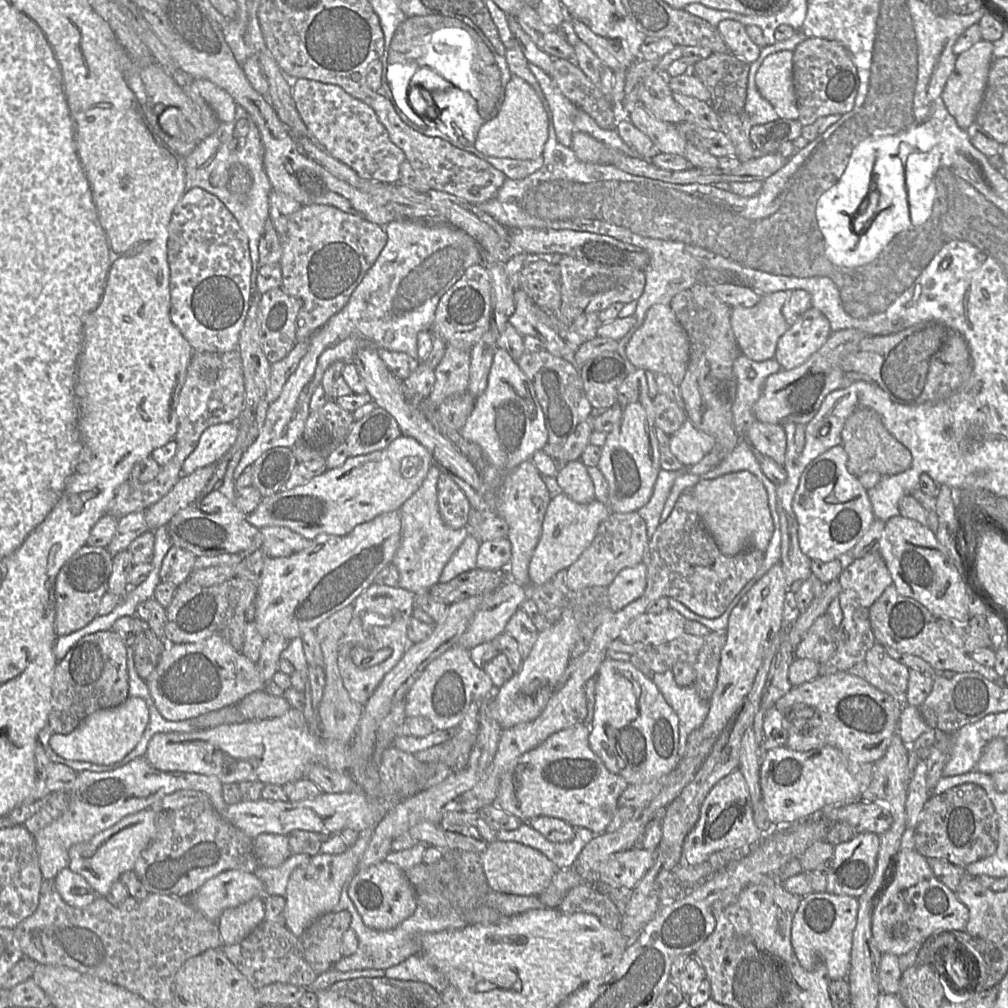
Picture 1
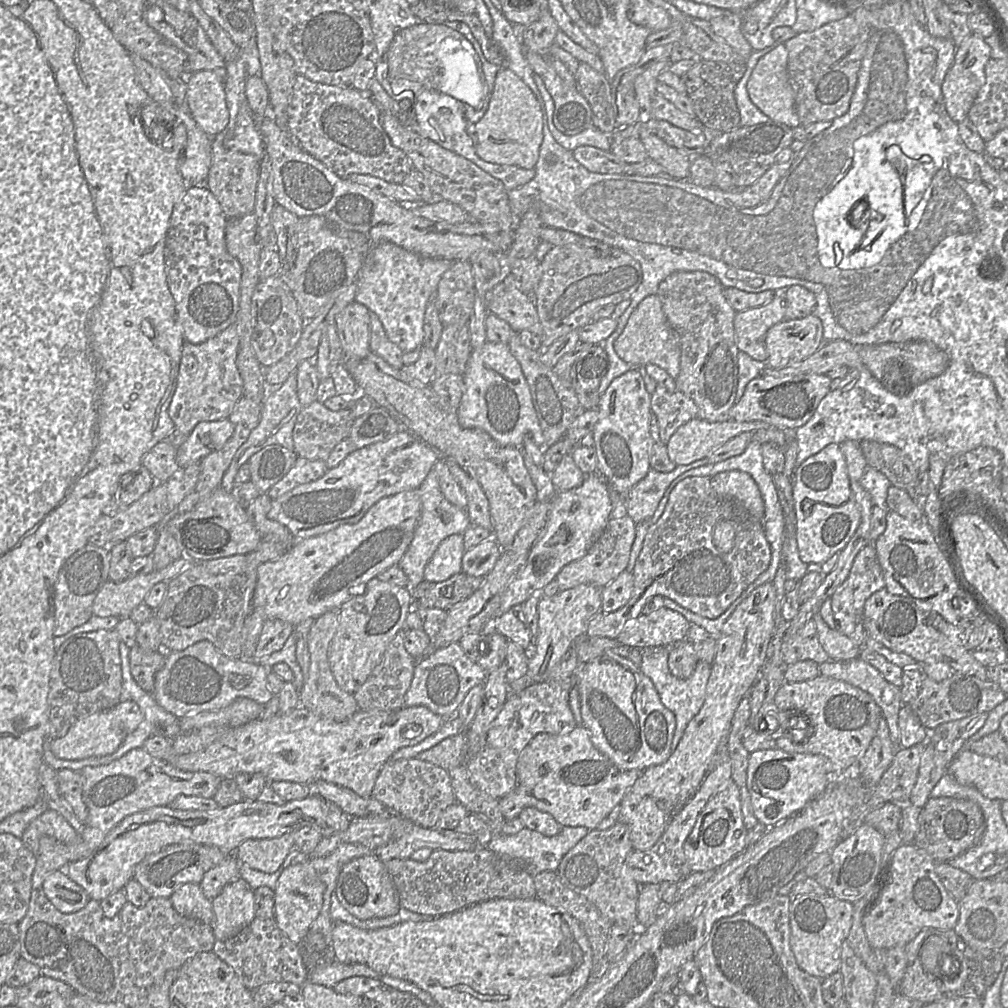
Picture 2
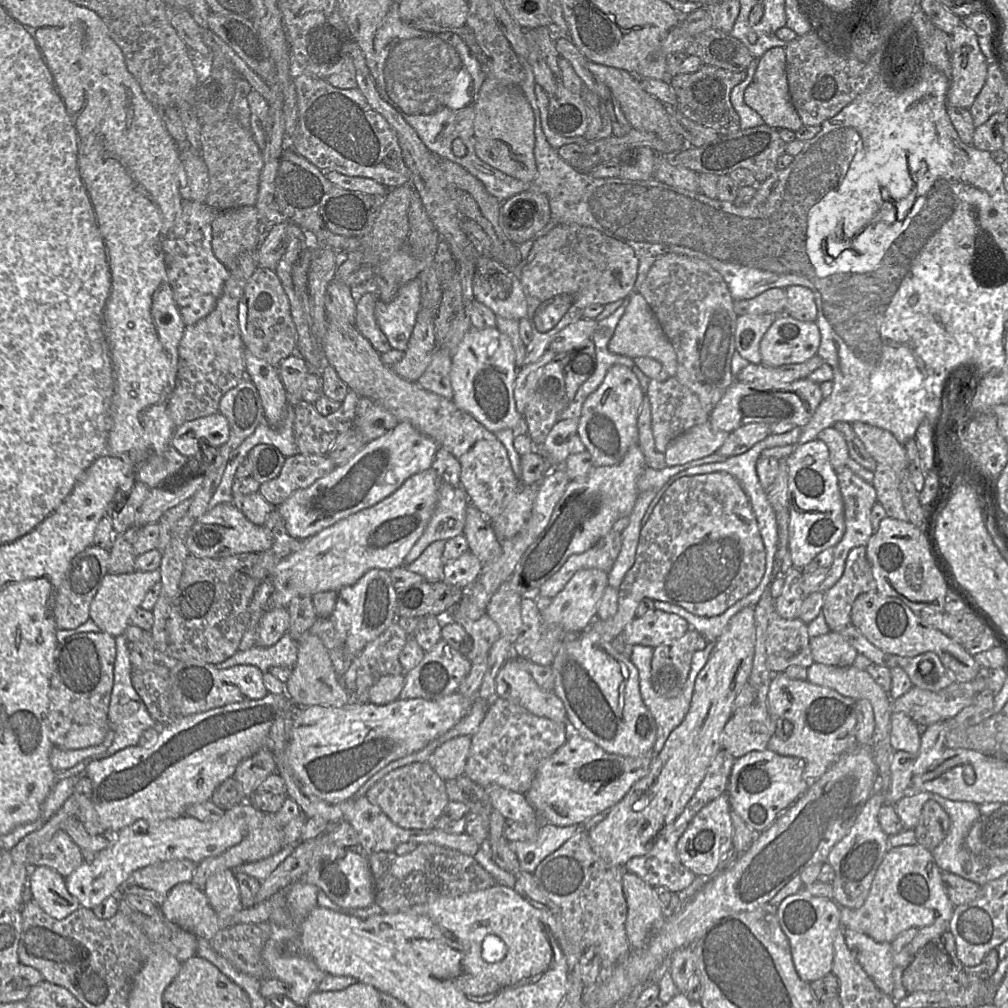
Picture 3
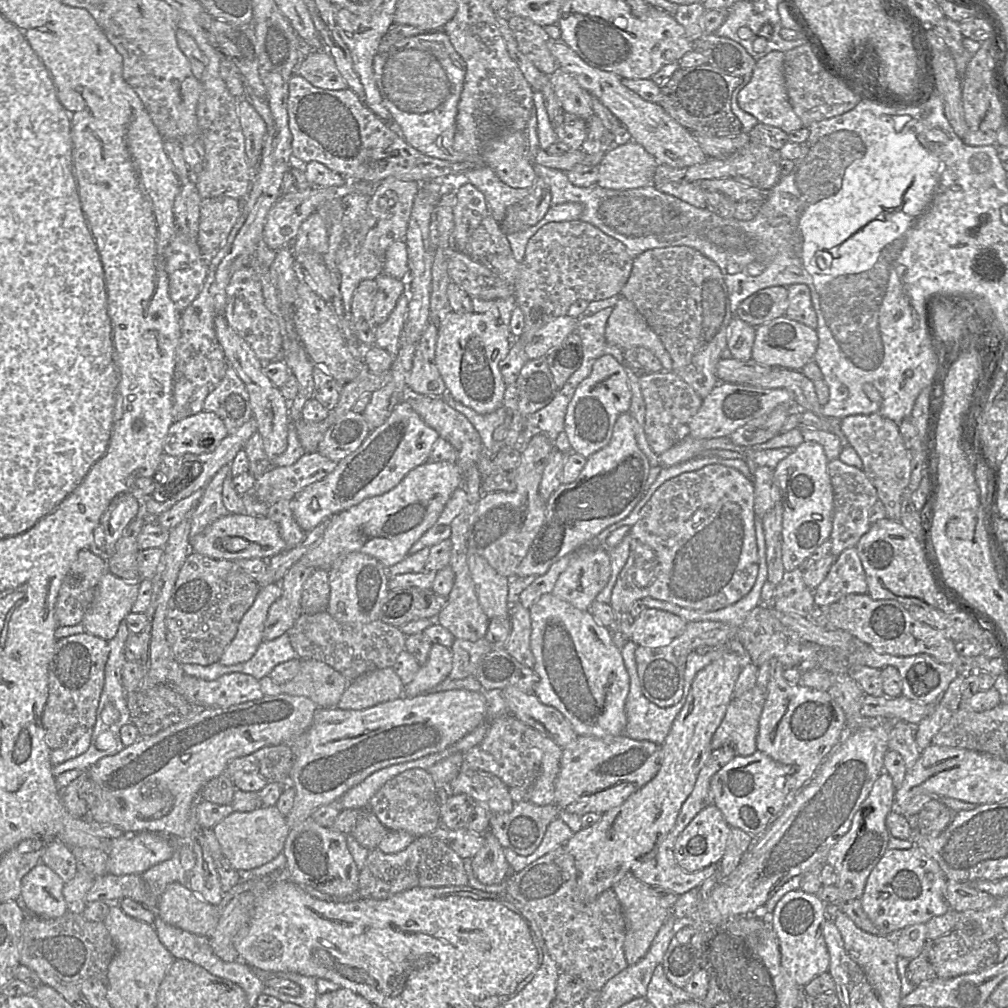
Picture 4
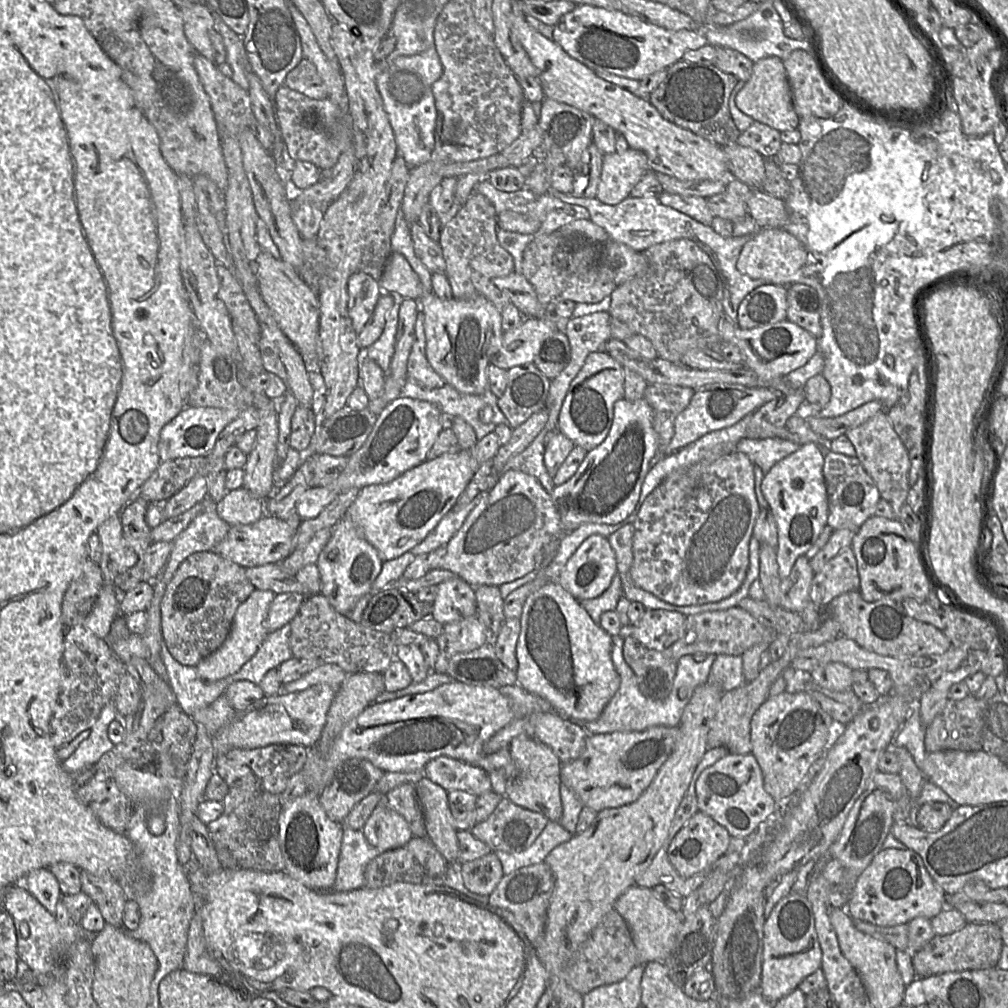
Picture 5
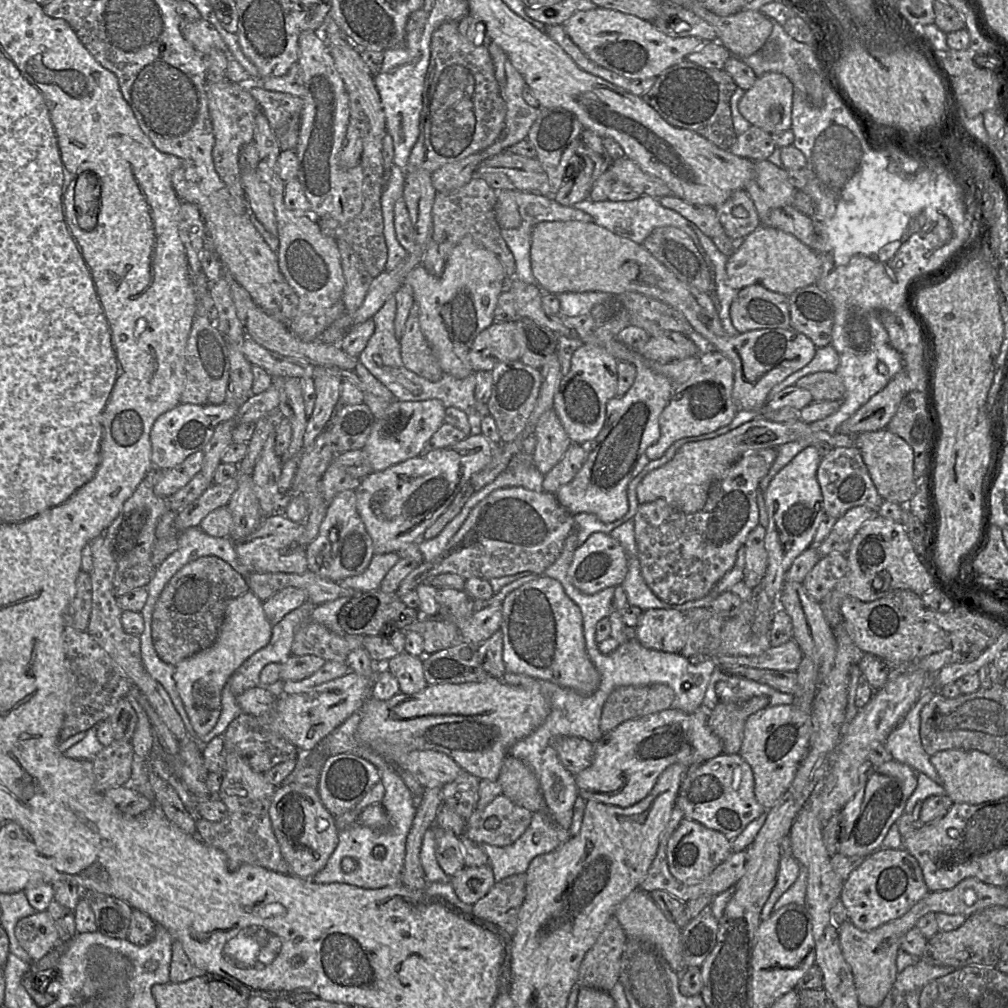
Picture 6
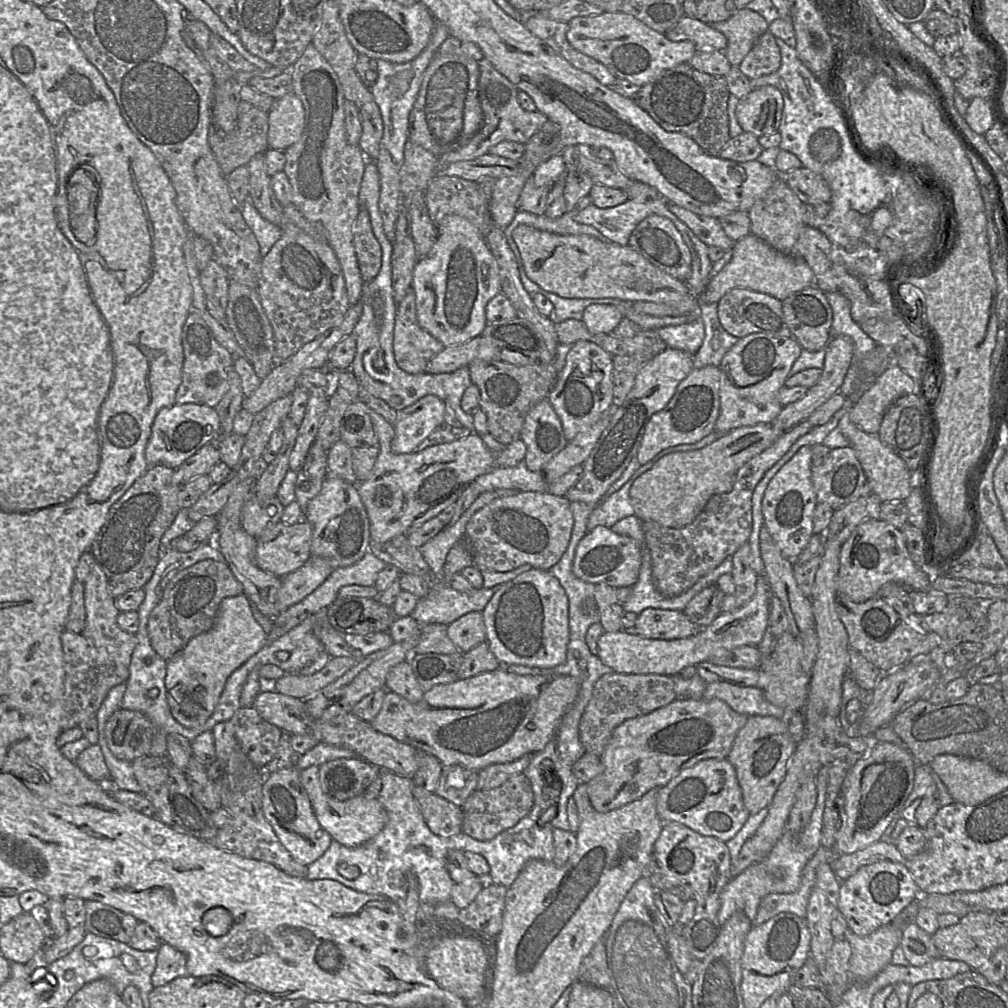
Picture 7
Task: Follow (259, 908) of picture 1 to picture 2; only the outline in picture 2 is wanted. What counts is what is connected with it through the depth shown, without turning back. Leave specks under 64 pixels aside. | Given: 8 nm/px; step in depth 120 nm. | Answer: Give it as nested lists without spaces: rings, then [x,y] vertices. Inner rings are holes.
[[[241,877],[227,884],[211,902],[216,940],[236,936],[256,917],[254,890]]]

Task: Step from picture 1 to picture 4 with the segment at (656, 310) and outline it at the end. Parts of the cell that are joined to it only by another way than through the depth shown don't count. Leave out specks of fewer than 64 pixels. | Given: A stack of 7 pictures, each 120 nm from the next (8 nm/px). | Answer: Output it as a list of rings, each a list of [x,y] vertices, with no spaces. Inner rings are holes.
[[[620,297],[608,318],[605,339],[622,350],[644,347],[660,360],[663,371],[672,371],[672,359],[662,341],[635,305],[624,297]]]

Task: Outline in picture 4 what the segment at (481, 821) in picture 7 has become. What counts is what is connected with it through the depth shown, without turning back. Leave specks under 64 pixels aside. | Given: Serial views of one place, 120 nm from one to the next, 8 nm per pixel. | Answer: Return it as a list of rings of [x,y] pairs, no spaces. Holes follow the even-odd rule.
[[[516,801],[513,808],[505,813],[492,813],[489,831],[498,839],[503,848],[527,856],[541,843],[548,825],[558,817],[559,808],[554,805],[539,806],[530,801]]]

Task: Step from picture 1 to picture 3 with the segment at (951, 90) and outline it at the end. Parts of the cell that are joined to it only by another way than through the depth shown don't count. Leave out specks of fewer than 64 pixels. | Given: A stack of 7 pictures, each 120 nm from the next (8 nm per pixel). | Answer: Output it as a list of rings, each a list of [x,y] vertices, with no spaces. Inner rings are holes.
[[[962,23],[955,27],[951,34],[951,51],[952,72],[946,102],[948,105],[970,108],[985,83],[988,68],[987,59],[979,47],[977,34]]]

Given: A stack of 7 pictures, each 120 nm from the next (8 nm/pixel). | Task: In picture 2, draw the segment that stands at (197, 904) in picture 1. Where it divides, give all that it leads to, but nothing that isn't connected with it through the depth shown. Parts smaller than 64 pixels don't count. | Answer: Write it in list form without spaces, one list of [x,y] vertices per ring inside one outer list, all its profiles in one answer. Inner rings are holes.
[[[232,853],[219,865],[208,870],[199,884],[203,894],[210,901],[217,897],[227,884],[240,877],[239,865],[235,853]]]

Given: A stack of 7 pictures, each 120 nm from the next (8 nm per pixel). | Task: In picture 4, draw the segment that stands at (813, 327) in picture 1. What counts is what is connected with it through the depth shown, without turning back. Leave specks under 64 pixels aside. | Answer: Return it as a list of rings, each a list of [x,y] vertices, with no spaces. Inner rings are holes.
[[[780,316],[756,327],[752,359],[770,367],[782,367],[799,371],[805,364],[813,360],[817,347],[818,335],[815,329],[789,319],[787,316]]]

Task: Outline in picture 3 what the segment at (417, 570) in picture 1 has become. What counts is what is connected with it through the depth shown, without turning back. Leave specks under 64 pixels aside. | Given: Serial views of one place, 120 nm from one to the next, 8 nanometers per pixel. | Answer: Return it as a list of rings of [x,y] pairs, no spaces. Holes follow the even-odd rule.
[[[439,478],[435,510],[424,532],[404,558],[403,566],[415,561],[431,543],[461,535],[468,505],[467,496],[460,486],[454,487]]]

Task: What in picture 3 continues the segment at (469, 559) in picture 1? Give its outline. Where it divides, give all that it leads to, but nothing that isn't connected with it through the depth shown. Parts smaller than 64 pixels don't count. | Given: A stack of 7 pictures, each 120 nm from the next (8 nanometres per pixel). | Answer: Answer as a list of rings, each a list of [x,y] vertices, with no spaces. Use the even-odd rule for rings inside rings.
[[[444,540],[431,543],[415,561],[405,566],[406,569],[421,575],[429,583],[443,580],[443,568],[446,562],[442,555],[445,544]]]

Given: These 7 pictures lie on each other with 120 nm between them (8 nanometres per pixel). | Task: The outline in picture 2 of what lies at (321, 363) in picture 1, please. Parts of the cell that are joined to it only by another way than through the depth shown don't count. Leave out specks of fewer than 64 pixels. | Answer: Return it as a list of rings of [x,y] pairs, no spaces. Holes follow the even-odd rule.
[[[382,242],[366,255],[357,277],[354,301],[375,313],[389,338],[404,353],[423,345],[424,314],[431,298],[435,298],[439,281],[453,261],[424,258],[394,243]],[[293,372],[288,379],[279,387],[269,387],[269,394],[262,405],[262,415],[259,424],[251,432],[247,441],[236,452],[228,470],[223,476],[221,488],[230,493],[235,486],[235,477],[240,467],[248,462],[250,458],[269,445],[281,445],[284,448],[294,451],[293,429],[296,419],[303,406],[301,405],[297,394],[297,378]]]

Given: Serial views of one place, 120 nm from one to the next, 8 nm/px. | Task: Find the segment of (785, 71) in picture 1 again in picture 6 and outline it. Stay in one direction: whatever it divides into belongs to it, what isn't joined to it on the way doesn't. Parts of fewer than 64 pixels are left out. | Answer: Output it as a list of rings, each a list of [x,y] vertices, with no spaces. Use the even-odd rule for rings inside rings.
[[[766,72],[756,78],[753,86],[745,91],[738,102],[740,114],[751,124],[769,134],[791,129],[793,85],[789,78],[781,73]]]

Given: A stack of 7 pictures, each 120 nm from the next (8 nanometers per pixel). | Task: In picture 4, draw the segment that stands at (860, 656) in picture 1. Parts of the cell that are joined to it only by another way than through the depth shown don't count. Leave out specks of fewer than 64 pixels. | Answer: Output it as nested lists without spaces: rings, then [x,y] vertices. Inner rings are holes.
[[[856,547],[845,549],[813,591],[814,603],[828,606],[849,594],[868,594],[865,572]]]

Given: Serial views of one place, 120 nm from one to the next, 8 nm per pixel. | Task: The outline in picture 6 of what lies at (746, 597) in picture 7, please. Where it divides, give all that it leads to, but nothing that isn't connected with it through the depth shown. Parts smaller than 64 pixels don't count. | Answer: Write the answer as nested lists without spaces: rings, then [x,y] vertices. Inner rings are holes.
[[[758,524],[749,533],[745,542],[745,566],[742,581],[753,590],[760,584],[767,569],[766,533],[767,529]]]

